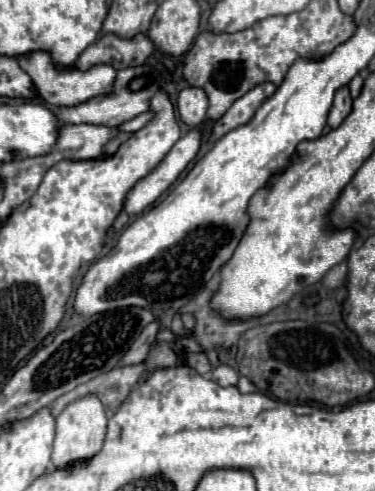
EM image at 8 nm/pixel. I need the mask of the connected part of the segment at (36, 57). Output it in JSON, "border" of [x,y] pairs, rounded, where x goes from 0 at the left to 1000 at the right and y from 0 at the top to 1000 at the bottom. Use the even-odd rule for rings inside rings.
{"border":[[[99,102],[99,106],[83,106],[83,110],[61,110],[45,118],[51,134],[83,155],[88,171],[99,175],[104,183],[104,196],[157,220],[157,216],[205,216],[216,208],[232,208],[237,200],[259,196],[259,191],[275,191],[275,187],[291,187],[296,175],[301,175],[301,163],[307,163],[307,151],[312,143],[301,134],[285,134],[285,130],[264,130],[264,134],[248,134],[243,143],[200,143],[200,138],[179,138],[179,134],[157,134],[147,126],[136,126],[136,110],[115,106],[115,102]]]}

